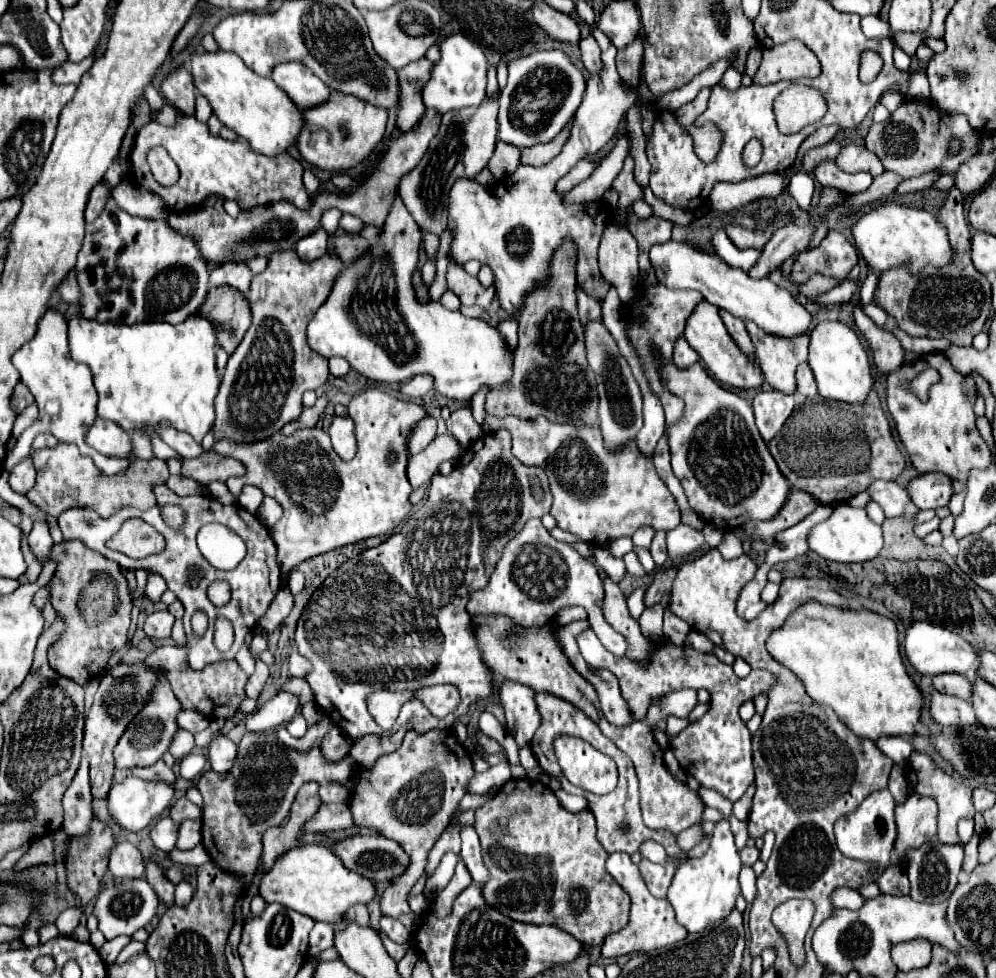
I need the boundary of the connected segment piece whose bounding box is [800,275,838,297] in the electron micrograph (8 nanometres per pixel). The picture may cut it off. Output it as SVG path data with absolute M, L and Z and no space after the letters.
M812 275L812 281L800 285L800 295L820 295L832 287L836 287L838 283L828 283L828 279L824 279L824 275Z

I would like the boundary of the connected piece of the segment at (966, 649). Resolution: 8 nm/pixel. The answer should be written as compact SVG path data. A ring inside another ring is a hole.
M914 621L912 627L908 627L908 631L906 631L904 651L906 651L908 661L922 675L932 677L932 675L942 675L942 673L960 673L970 683L974 683L978 679L978 669L980 669L978 651L964 637L960 637L958 633L954 633L946 627L924 623L924 621Z

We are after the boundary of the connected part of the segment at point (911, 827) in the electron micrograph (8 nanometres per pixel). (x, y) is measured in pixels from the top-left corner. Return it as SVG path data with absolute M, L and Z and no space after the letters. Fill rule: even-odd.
M910 795L906 803L896 807L896 825L898 825L898 839L896 839L896 857L894 865L904 863L904 851L908 847L920 847L928 839L936 835L938 823L938 805L932 797Z

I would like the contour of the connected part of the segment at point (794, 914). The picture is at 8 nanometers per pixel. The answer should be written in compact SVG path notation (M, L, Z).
M792 899L776 907L772 921L776 923L776 927L792 927L788 935L792 935L792 943L800 943L800 939L804 939L812 923L812 915L814 915L814 907L808 907L808 901Z

